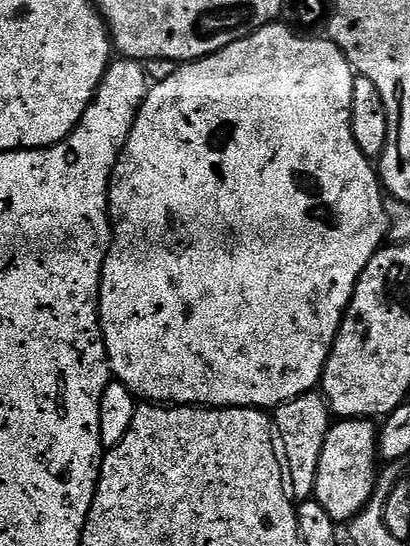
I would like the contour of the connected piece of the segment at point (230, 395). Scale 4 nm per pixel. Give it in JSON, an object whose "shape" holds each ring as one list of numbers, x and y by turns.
{"shape":[[273,22,250,34,245,40,234,42,212,56,203,60,184,62,177,67,171,78,161,84,153,83,148,89,148,96,140,107,138,118,130,130,130,138,126,142,120,161,112,172,112,181,108,184,108,215,112,222,112,242,108,245,108,253,104,256,104,269,100,275,100,329,104,335,104,345,108,351,108,364,112,367,112,375,121,384,131,390,133,396,144,402,157,406,199,406,201,408,258,408,275,410,280,405,294,398,304,396,313,391,321,383,324,367,332,344,340,332,340,324,348,311,348,303,356,292,356,283,366,270,370,258,380,251,388,235,388,215,384,209,386,193,380,183,377,169,373,161,366,159,362,150,358,150,358,142,354,142,352,133,352,91,354,90,354,73,351,64,342,54,342,50,327,38,309,38,297,34,291,27,280,22]]}

